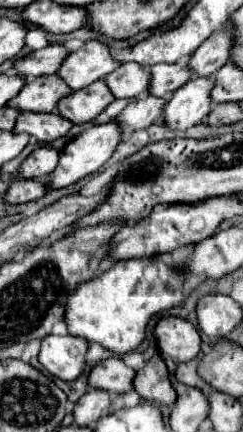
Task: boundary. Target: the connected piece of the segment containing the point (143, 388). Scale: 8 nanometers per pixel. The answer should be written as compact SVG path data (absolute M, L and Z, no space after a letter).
M155 354L151 360L145 362L141 370L137 370L133 378L133 390L149 402L155 404L167 404L171 406L175 402L175 390L169 382L169 372L159 354Z

